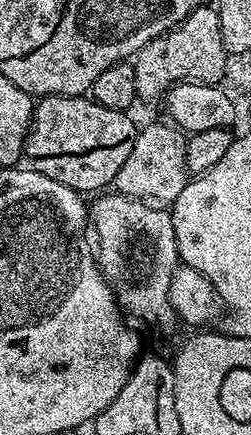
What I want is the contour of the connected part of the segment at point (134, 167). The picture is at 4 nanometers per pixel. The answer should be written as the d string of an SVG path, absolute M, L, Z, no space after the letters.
M172 123L149 124L142 127L135 138L135 146L131 146L131 154L127 154L127 162L119 166L119 174L113 179L112 187L122 196L130 196L141 200L144 204L154 206L172 206L183 194L187 183L187 169L185 166L185 141L186 133Z

